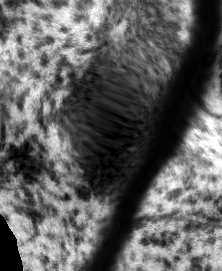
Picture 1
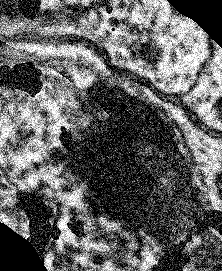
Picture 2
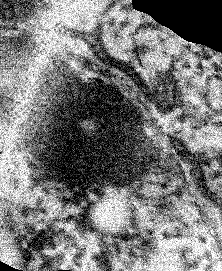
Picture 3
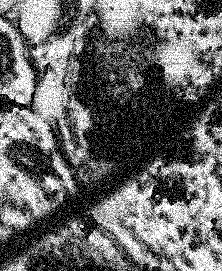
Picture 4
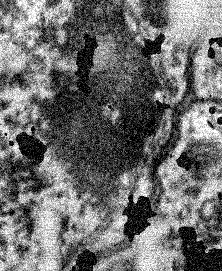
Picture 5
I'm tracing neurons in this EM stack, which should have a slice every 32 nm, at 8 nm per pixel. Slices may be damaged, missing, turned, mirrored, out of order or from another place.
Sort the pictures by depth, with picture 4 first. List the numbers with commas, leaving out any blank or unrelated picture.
4, 3, 5, 1, 2

